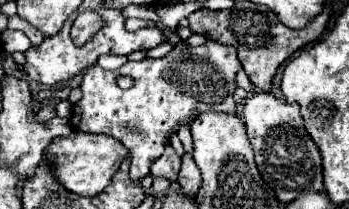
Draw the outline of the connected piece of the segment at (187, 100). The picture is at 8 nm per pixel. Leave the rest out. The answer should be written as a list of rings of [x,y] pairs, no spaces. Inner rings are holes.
[[[215,40],[199,48],[177,44],[173,52],[159,60],[125,62],[113,72],[95,64],[83,76],[83,98],[73,106],[71,124],[75,130],[107,134],[127,144],[131,153],[129,175],[134,182],[139,182],[149,175],[151,164],[163,154],[165,138],[169,138],[179,124],[189,124],[205,110],[235,112],[233,92],[237,86],[233,78],[239,70],[241,64],[235,48]],[[119,76],[131,76],[133,86],[129,90],[119,88]]]

